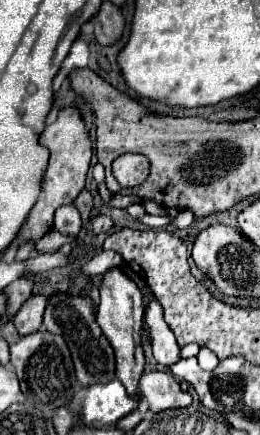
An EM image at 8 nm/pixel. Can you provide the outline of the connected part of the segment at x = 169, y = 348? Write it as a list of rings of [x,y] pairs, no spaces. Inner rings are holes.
[[[152,299],[148,309],[146,309],[146,323],[150,323],[154,359],[164,367],[170,367],[170,365],[178,363],[180,347],[178,347],[170,327],[166,327],[166,321],[162,317],[162,307],[158,305],[156,299]]]

